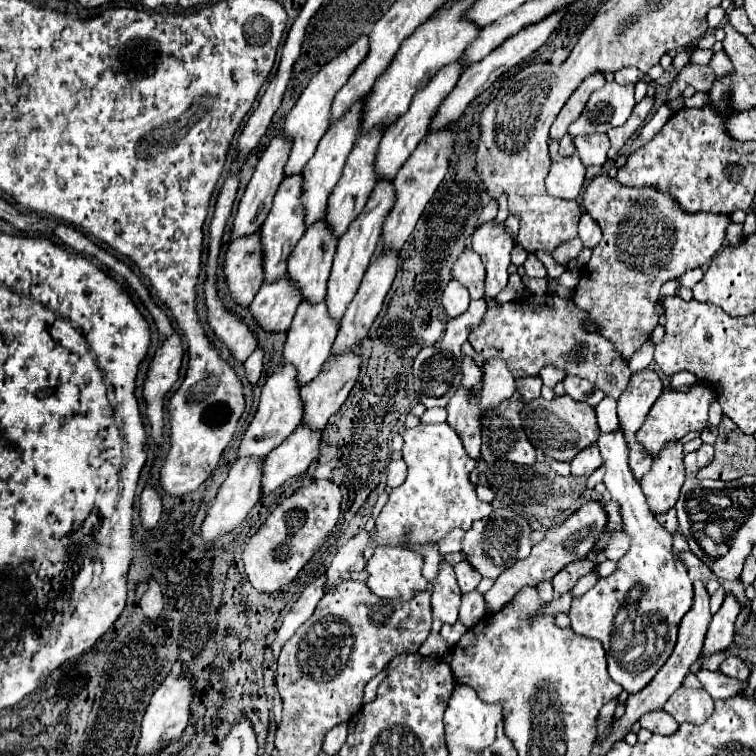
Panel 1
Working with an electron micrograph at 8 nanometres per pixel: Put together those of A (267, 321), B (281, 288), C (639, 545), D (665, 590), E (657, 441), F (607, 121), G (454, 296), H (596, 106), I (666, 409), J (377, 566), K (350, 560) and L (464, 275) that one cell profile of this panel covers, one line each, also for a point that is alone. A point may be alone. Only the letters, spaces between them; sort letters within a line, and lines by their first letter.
A B
C D
E I
F H
G
J
K
L

